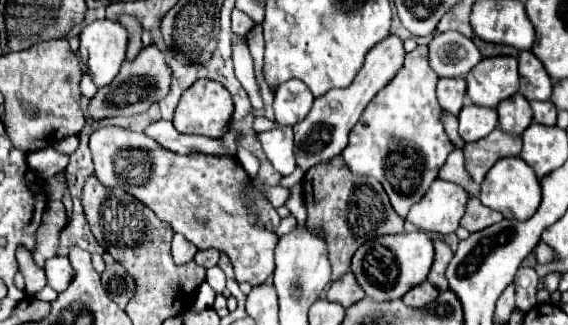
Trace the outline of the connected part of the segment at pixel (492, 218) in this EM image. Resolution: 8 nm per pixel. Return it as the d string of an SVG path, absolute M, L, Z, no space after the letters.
M470 197L468 203L466 203L466 213L464 213L460 225L464 229L468 229L470 233L474 233L474 231L486 229L486 227L490 227L490 225L494 225L498 221L502 221L502 215L500 213L496 213L492 209L486 209L480 203L478 197Z

